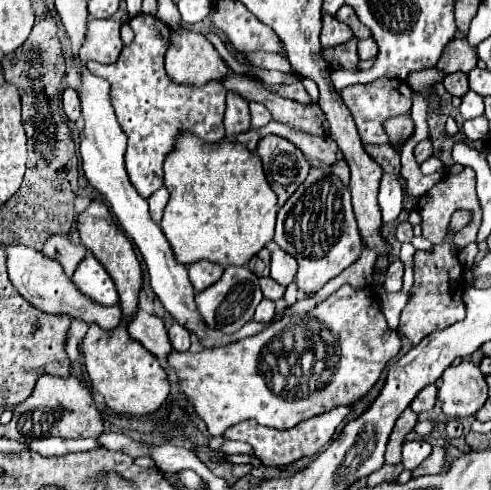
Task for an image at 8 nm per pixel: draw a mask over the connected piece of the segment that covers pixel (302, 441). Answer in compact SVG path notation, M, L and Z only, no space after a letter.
M353 402L345 404L345 406L337 406L333 412L329 414L321 414L317 418L305 420L289 430L273 430L273 428L263 428L261 424L253 422L253 420L243 420L231 428L225 430L223 438L225 440L239 440L239 442L247 442L253 446L253 454L261 460L263 466L289 466L301 458L311 458L315 454L321 452L321 448L333 438L337 426L345 420L345 416L353 410Z

